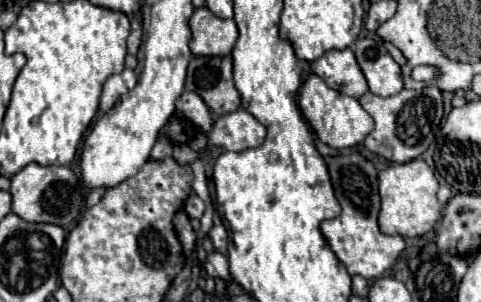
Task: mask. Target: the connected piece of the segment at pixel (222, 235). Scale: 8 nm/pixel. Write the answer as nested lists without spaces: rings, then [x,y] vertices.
[[[214,215],[214,227],[210,229],[208,235],[210,235],[212,243],[214,243],[214,249],[220,251],[222,255],[226,255],[226,253],[228,253],[228,231],[226,231],[226,227],[222,225],[222,221],[220,221],[218,215]]]

